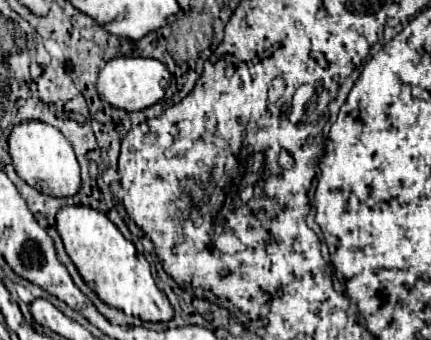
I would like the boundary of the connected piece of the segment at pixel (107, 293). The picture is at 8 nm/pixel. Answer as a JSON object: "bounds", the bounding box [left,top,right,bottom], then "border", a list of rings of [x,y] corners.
{"bounds":[56,206,174,322],"border":[[[64,206],[56,214],[56,228],[82,280],[104,304],[144,322],[168,322],[174,318],[174,310],[166,294],[158,290],[150,274],[150,264],[144,256],[138,256],[134,244],[120,234],[106,214],[90,206]]]}

